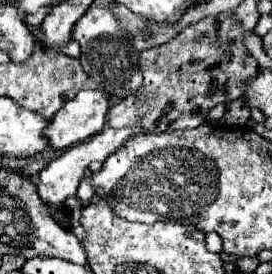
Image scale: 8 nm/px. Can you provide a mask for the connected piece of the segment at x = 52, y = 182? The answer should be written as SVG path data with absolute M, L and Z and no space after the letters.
M135 124L133 128L111 128L111 126L105 126L99 134L95 134L95 136L91 136L89 140L85 140L85 142L81 142L81 144L75 144L75 146L71 146L71 148L67 148L65 152L61 152L57 158L53 158L51 162L49 162L49 166L39 174L39 196L41 196L41 200L45 202L45 204L63 204L63 200L67 198L67 196L73 196L75 192L77 192L77 186L79 186L79 182L81 182L81 178L83 178L83 174L87 172L87 168L89 168L89 164L91 162L105 162L107 160L107 156L111 156L125 140L127 140L127 136L131 136L131 134L137 134L137 132L141 132L141 130L145 130L141 124Z

